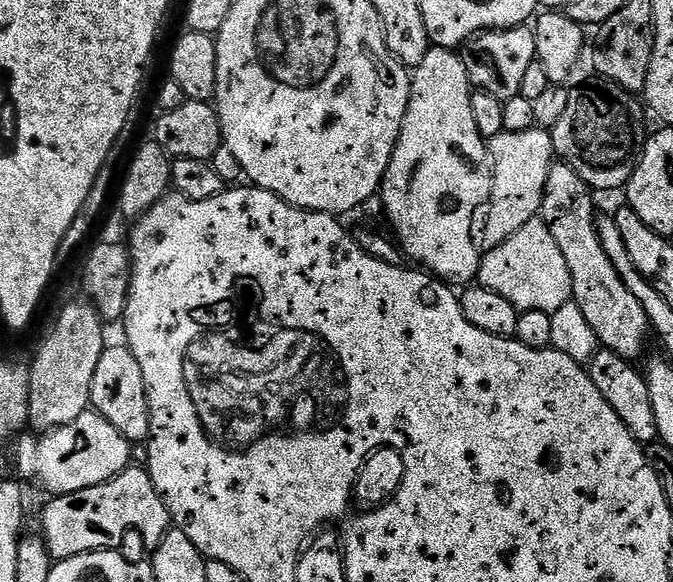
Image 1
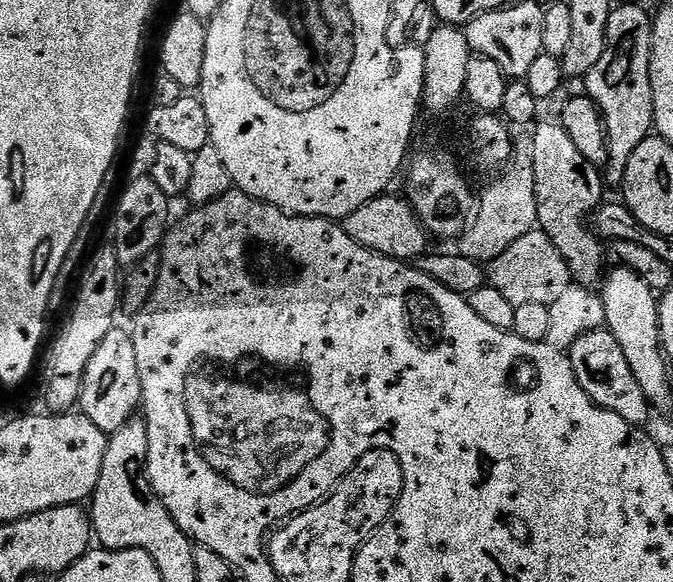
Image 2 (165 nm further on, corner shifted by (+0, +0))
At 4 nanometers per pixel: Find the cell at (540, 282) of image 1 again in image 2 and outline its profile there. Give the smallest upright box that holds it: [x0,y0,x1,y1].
[486,230,573,304]

